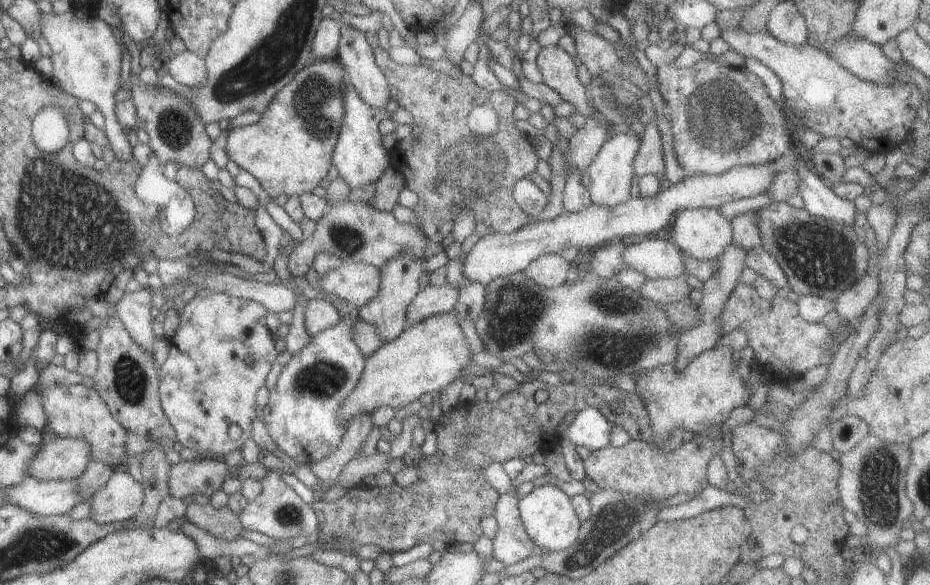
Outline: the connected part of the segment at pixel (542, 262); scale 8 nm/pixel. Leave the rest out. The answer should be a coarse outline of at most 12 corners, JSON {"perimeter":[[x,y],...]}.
{"perimeter":[[559,253],[537,256],[522,273],[541,288],[565,283]]}

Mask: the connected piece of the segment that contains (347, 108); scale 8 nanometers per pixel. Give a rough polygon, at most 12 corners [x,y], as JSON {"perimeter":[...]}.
{"perimeter":[[343,85],[332,164],[349,189],[390,165],[378,124],[391,113]]}

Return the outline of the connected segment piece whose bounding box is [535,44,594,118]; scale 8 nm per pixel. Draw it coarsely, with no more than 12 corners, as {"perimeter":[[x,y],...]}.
{"perimeter":[[561,47],[539,48],[541,83],[584,118],[594,109],[577,79],[577,61]]}

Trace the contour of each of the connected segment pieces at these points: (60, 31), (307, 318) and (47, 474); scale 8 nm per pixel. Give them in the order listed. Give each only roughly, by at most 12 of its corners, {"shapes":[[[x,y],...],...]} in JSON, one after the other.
{"shapes":[[[72,8],[39,14],[59,90],[104,116],[114,158],[122,52],[111,26]],[[308,299],[303,326],[309,336],[342,316],[325,299]],[[85,440],[41,442],[25,476],[75,479],[89,461]]]}

